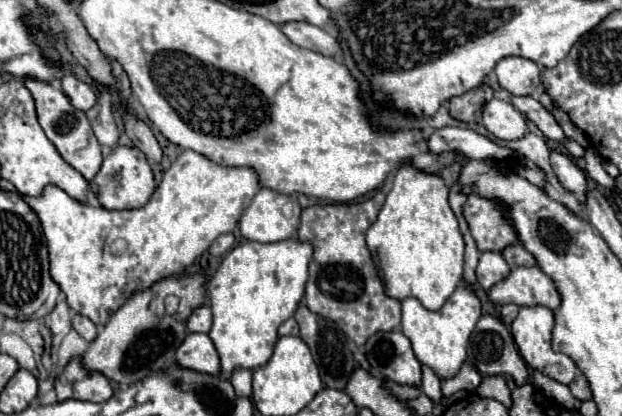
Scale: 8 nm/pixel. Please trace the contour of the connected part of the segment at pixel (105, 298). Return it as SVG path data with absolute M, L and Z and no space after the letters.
M182 151L172 167L164 173L152 199L140 209L108 211L104 207L90 207L74 201L62 189L48 185L40 197L24 197L42 221L42 229L50 253L50 275L64 291L68 305L96 325L104 325L112 313L118 311L136 291L150 289L154 283L176 277L198 259L216 237L232 233L240 221L242 211L260 191L258 175L248 167L222 167L198 155L196 151Z

